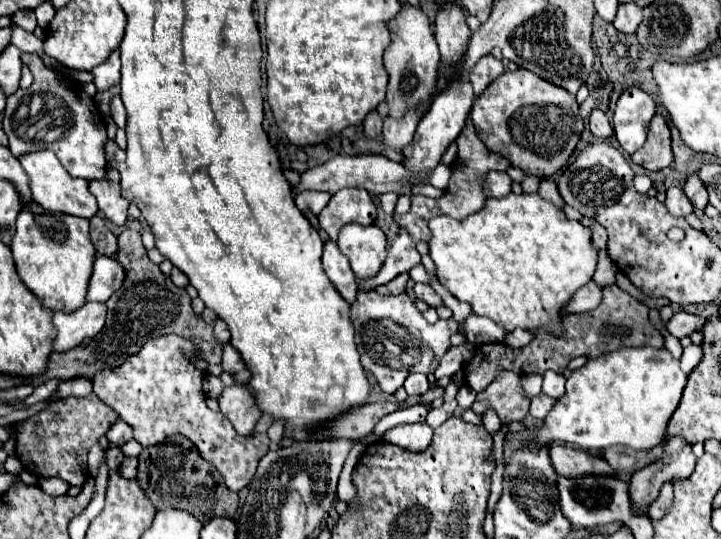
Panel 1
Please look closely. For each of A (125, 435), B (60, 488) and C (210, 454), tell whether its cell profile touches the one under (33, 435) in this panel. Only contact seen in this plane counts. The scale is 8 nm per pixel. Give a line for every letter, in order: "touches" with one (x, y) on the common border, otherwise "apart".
A: touches (111, 426)
B: touches (57, 477)
C: touches (106, 403)

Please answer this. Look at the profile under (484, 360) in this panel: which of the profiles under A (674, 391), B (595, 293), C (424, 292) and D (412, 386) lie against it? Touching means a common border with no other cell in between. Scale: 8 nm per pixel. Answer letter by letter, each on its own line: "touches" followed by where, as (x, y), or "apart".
A: touches (627, 346)
B: touches (587, 310)
C: apart
D: apart

